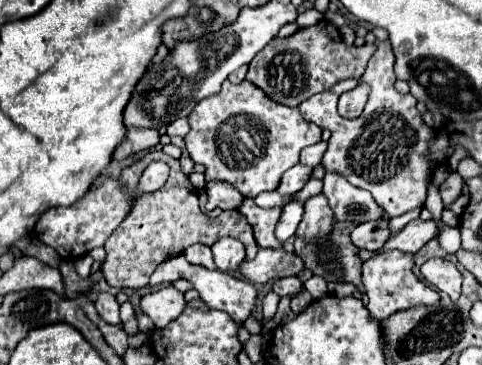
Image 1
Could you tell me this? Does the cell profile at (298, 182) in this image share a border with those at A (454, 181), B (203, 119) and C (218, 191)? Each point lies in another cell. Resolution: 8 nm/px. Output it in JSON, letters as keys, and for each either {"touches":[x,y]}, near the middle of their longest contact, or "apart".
{"A":"apart","B":{"touches":[283,173]},"C":"apart"}

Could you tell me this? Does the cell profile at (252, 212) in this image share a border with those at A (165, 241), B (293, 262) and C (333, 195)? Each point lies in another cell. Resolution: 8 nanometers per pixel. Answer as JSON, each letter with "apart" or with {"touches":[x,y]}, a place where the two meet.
{"A":{"touches":[250,225]},"B":{"touches":[270,246]},"C":"apart"}

